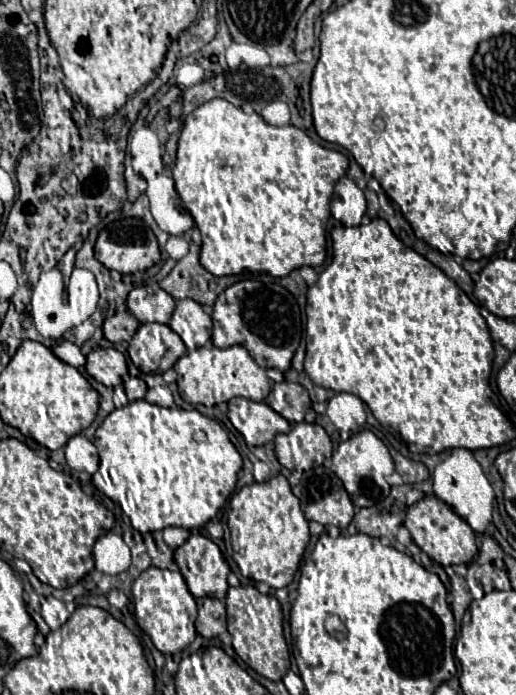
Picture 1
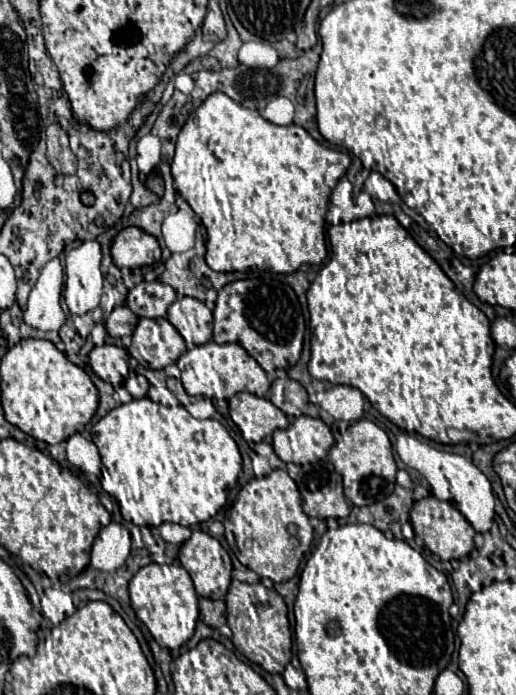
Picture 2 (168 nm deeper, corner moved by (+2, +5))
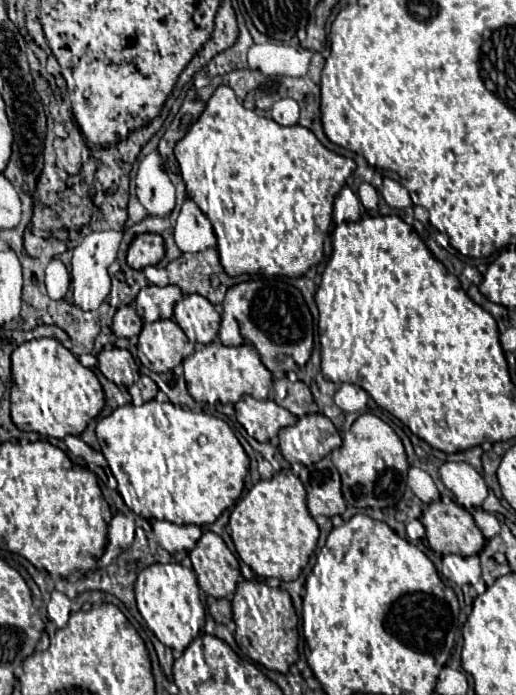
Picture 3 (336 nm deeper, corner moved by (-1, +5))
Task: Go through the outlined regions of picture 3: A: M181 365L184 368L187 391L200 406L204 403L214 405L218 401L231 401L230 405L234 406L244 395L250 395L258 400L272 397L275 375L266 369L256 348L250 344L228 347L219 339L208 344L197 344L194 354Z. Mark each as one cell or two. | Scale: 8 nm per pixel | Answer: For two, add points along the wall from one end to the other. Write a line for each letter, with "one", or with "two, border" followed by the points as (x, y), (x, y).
A: one

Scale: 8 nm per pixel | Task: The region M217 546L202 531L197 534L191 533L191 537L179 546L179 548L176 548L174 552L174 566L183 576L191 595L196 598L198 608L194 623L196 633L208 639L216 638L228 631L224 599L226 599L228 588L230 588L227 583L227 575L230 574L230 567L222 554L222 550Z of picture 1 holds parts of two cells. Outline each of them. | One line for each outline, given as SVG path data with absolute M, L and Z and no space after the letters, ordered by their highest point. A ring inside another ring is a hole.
M203 531L201 533L191 533L191 537L184 544L176 548L174 552L175 568L185 580L187 589L195 598L213 597L224 601L230 588L227 583L227 575L230 574L228 561L222 554L222 550L217 547Z
M213 597L196 598L198 613L195 619L196 633L203 638L216 638L228 631L224 601Z

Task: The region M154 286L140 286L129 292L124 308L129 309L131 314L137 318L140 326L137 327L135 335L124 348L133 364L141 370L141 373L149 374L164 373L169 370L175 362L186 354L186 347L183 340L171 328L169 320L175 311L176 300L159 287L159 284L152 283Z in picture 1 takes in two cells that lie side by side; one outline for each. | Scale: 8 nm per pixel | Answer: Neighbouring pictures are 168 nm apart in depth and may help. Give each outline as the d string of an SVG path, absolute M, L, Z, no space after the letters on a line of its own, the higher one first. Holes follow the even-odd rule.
M152 284L154 286L141 286L141 288L136 285L129 292L124 308L129 309L140 324L168 324L175 311L176 300L161 289L159 284Z
M143 323L124 352L141 373L164 373L186 354L186 347L168 324Z

